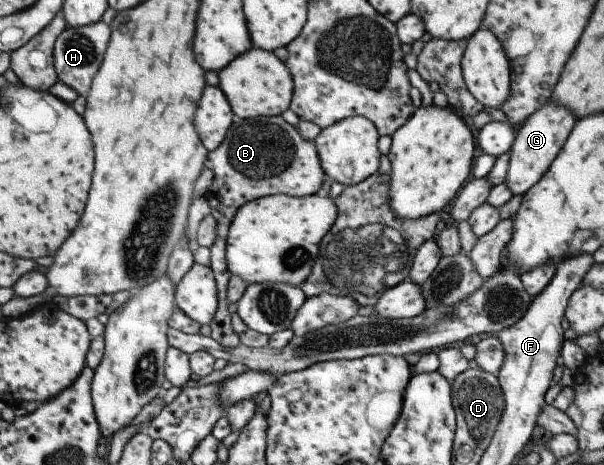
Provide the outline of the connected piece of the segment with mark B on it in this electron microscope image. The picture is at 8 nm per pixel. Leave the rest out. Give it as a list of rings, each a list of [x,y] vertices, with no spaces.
[[[233,116],[232,123],[226,135],[221,139],[221,142],[216,146],[216,149],[209,151],[206,154],[203,167],[212,170],[213,179],[210,187],[204,193],[209,203],[209,210],[212,217],[217,223],[216,237],[209,247],[209,268],[212,270],[215,286],[217,289],[217,308],[212,321],[209,323],[210,337],[217,341],[223,348],[235,348],[240,345],[239,335],[236,334],[230,326],[230,314],[226,310],[229,304],[227,300],[227,283],[229,280],[229,271],[227,270],[225,260],[225,239],[227,229],[230,222],[236,213],[236,210],[249,201],[261,198],[262,196],[271,196],[272,194],[286,194],[301,198],[307,195],[316,194],[320,189],[322,182],[326,180],[324,172],[320,167],[320,162],[317,156],[316,146],[313,141],[302,139],[299,136],[295,126],[286,123],[281,116],[268,116],[250,119],[242,119]]]

